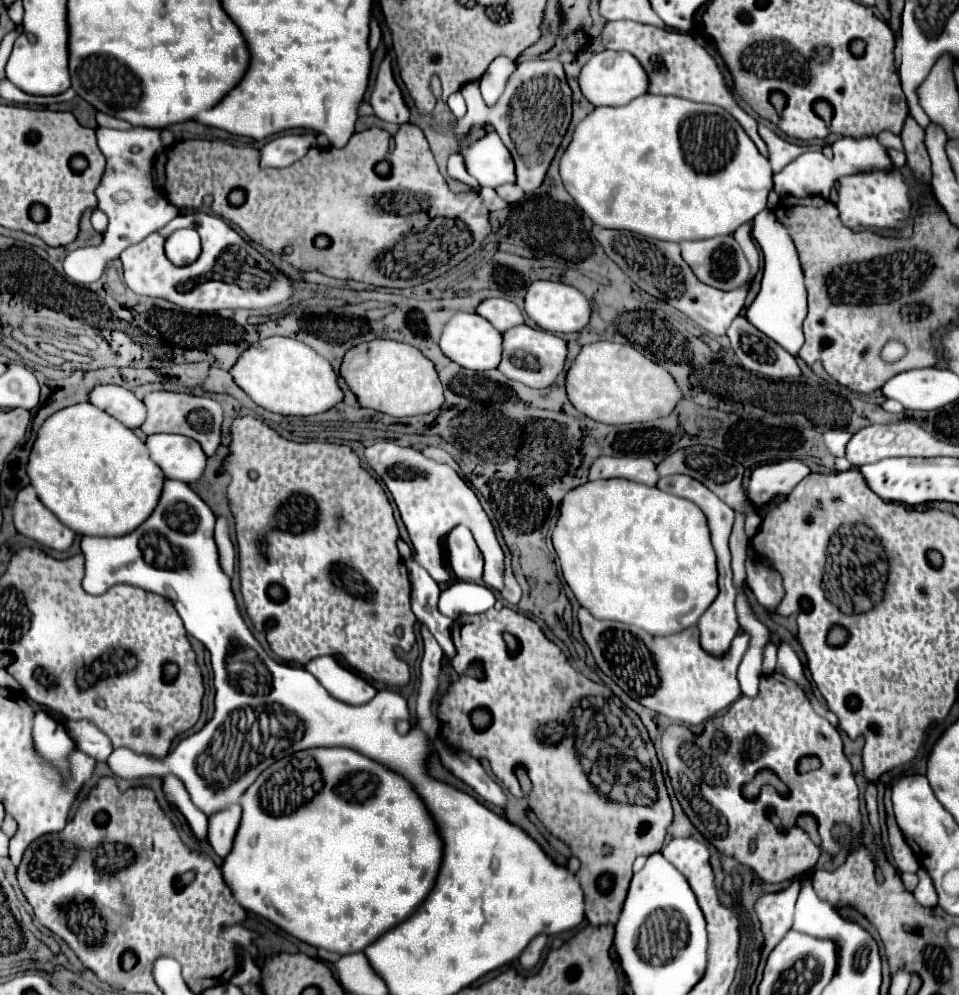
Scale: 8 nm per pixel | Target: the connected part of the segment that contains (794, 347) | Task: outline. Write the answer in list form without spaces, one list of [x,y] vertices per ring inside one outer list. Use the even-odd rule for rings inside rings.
[[[763,209],[763,213],[759,213],[753,219],[751,235],[755,237],[755,241],[759,243],[759,247],[763,251],[765,267],[763,267],[761,289],[759,289],[755,301],[751,303],[751,307],[747,309],[747,321],[755,329],[759,329],[763,335],[767,335],[775,343],[779,343],[783,349],[797,355],[797,351],[803,345],[801,325],[807,315],[807,293],[805,293],[803,271],[801,271],[801,265],[797,259],[795,245],[793,245],[791,237],[787,235],[785,227],[775,219],[771,209]]]

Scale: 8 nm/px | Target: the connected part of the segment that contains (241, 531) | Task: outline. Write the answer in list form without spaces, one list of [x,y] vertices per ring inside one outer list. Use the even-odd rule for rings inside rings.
[[[237,417],[231,423],[229,431],[231,431],[229,455],[223,459],[219,473],[229,473],[233,477],[233,481],[227,487],[227,499],[229,499],[231,515],[235,519],[243,603],[245,603],[245,611],[247,611],[253,627],[257,631],[261,631],[267,621],[275,623],[273,627],[277,627],[277,629],[267,631],[267,643],[269,643],[271,651],[283,661],[295,661],[295,663],[305,665],[305,661],[319,657],[319,655],[343,655],[343,659],[349,663],[349,667],[353,667],[355,671],[359,671],[361,675],[365,675],[373,681],[381,681],[381,683],[393,685],[393,687],[407,685],[407,681],[411,677],[409,665],[405,663],[405,659],[399,657],[397,651],[411,651],[411,647],[415,643],[413,625],[417,619],[415,619],[415,615],[411,611],[411,603],[409,603],[411,585],[409,585],[407,569],[405,569],[405,563],[403,563],[403,559],[397,551],[397,545],[395,545],[395,541],[399,537],[399,529],[397,529],[397,523],[393,517],[393,507],[391,507],[383,487],[363,469],[361,459],[347,445],[337,445],[337,443],[331,445],[331,443],[317,443],[317,441],[311,441],[311,443],[287,441],[255,417]],[[249,471],[257,473],[255,481],[249,477]]]

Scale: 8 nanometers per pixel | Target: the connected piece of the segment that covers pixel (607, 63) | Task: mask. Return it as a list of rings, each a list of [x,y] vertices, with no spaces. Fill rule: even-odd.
[[[601,51],[601,53],[595,53],[583,67],[581,67],[581,73],[577,77],[579,81],[579,89],[583,93],[583,97],[599,107],[599,105],[625,105],[629,103],[631,99],[643,95],[647,91],[647,77],[645,77],[645,71],[641,69],[639,61],[631,55],[631,53],[625,53],[625,51]]]

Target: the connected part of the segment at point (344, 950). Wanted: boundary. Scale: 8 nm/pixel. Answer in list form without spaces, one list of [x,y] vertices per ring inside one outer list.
[[[335,747],[335,749],[313,749],[313,751],[299,751],[299,753],[287,755],[279,761],[275,761],[271,767],[267,767],[255,779],[255,783],[243,793],[239,805],[243,809],[241,823],[239,823],[239,829],[237,829],[237,835],[233,841],[233,849],[223,859],[223,865],[221,865],[227,887],[231,889],[233,897],[237,899],[237,903],[243,909],[265,917],[267,921],[275,923],[289,935],[293,935],[299,941],[309,943],[317,949],[335,951],[339,955],[363,951],[377,937],[381,937],[381,933],[385,933],[385,931],[393,929],[395,925],[399,925],[401,921],[405,921],[421,905],[421,901],[427,897],[427,893],[431,891],[431,887],[435,883],[435,877],[437,877],[437,871],[441,865],[441,839],[435,831],[433,819],[427,813],[423,801],[419,799],[419,795],[415,795],[411,785],[401,775],[389,773],[389,769],[363,757],[357,751]]]

